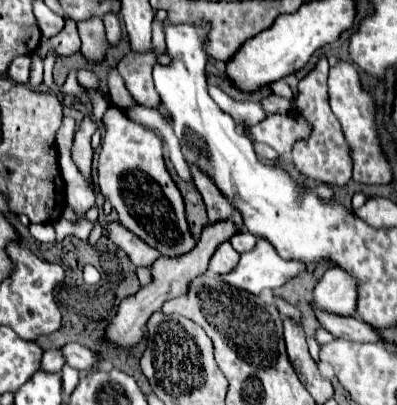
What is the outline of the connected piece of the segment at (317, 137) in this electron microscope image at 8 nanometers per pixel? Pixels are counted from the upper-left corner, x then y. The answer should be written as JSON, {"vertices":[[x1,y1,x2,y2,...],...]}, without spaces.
{"vertices":[[320,56,316,66,298,84,296,108,310,122,312,134,308,140,298,140,294,144,292,160,302,174,306,174,314,180,320,180,324,184,344,186,352,176,352,156,350,156,350,146,346,144,346,136,342,132,342,126,338,124,338,118,332,114,332,110,328,106,326,78,328,78,328,60,326,60,326,56]]}

